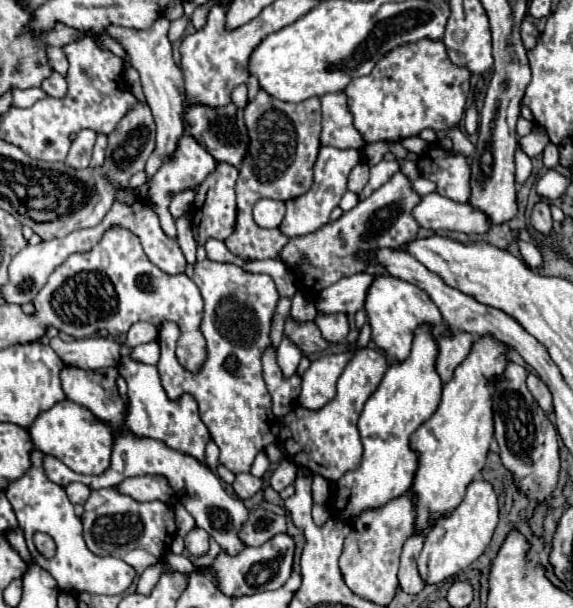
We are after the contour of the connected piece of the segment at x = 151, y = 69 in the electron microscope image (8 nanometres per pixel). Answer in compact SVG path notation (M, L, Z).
M161 16L151 28L147 30L129 30L123 26L107 26L107 32L113 34L113 38L121 40L121 44L125 46L129 64L141 74L141 84L143 84L143 94L147 98L147 104L153 112L155 124L157 124L157 142L155 142L155 150L147 160L145 172L149 176L153 176L163 162L167 162L171 158L171 154L177 152L179 142L183 138L183 122L179 118L181 110L183 110L183 98L181 98L181 86L183 86L183 74L181 70L175 66L173 56L171 56L171 42L167 38L169 32L169 20L165 16Z

